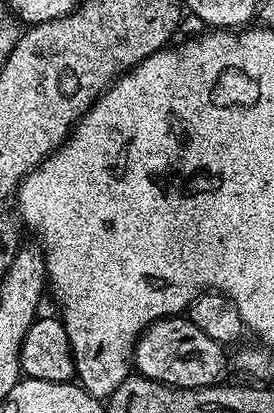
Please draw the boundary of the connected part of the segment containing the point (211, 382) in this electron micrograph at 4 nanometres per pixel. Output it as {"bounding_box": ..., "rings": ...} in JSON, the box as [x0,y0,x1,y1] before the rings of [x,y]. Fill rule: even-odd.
{"bounding_box":[134,317,224,390],"rings":[[[187,317],[159,318],[144,329],[136,341],[134,351],[135,369],[155,382],[165,382],[177,390],[194,390],[201,386],[214,386],[224,374],[224,350],[221,343],[210,340],[206,332],[194,328]]]}

